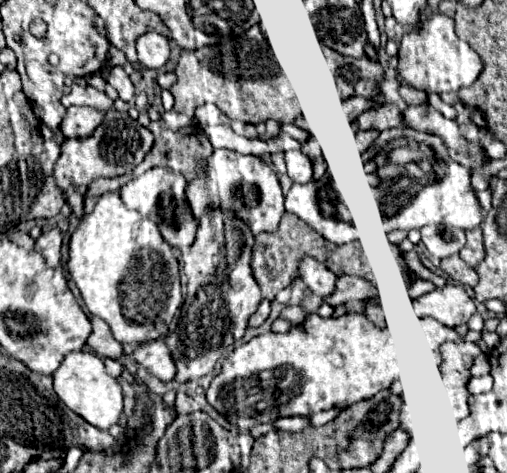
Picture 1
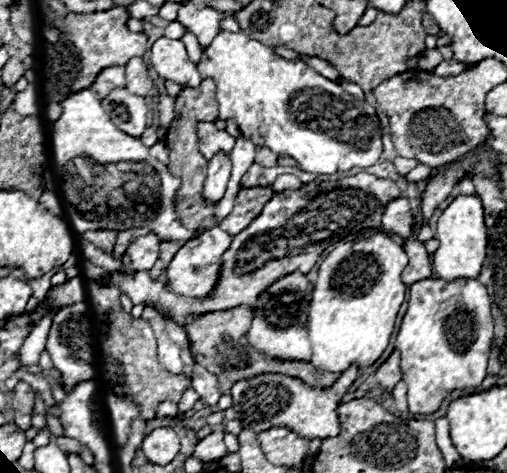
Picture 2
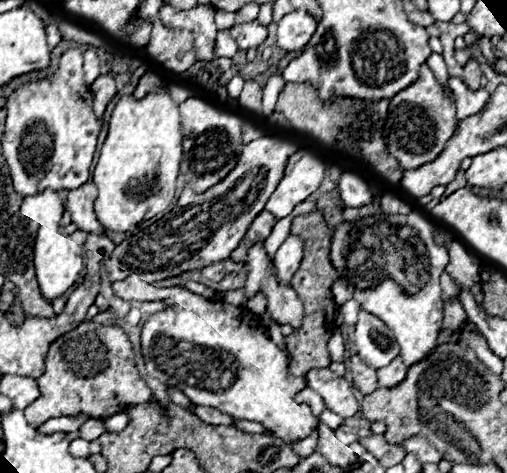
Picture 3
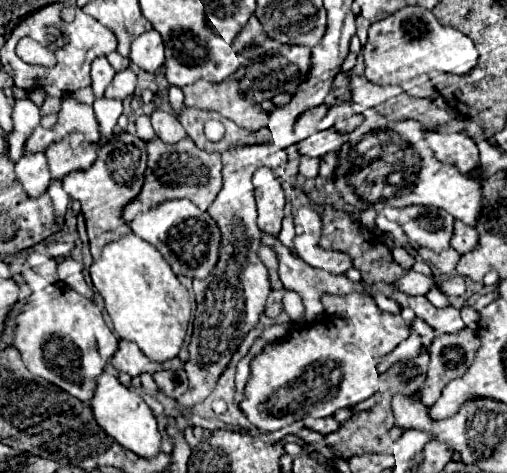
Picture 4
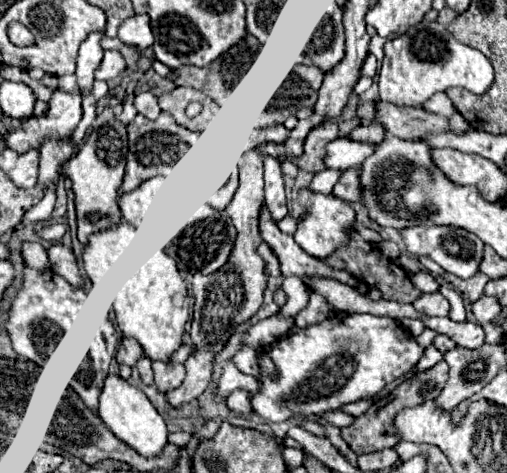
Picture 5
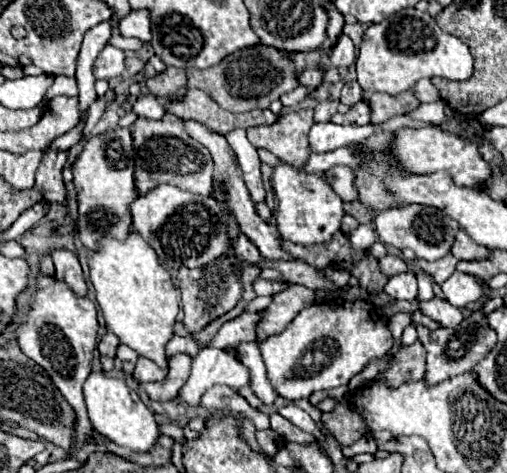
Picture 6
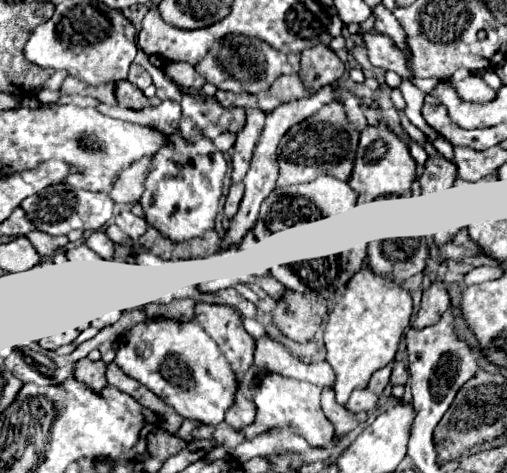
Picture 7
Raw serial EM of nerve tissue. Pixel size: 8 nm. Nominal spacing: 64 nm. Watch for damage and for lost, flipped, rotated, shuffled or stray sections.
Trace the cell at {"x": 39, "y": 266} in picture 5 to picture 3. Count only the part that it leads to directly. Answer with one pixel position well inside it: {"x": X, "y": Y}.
{"x": 92, "y": 71}

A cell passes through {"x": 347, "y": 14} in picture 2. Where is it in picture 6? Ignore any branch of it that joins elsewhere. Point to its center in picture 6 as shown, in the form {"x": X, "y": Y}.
{"x": 366, "y": 444}

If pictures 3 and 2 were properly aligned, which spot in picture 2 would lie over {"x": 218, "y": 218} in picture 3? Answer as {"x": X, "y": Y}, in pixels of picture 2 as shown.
{"x": 278, "y": 235}

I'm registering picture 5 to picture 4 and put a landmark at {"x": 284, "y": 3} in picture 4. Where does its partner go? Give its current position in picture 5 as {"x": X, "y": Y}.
{"x": 274, "y": 5}

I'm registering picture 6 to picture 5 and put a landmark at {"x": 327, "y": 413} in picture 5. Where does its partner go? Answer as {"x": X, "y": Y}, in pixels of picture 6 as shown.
{"x": 305, "y": 400}

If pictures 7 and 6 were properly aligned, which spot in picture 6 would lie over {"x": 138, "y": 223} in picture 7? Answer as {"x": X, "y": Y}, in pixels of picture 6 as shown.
{"x": 352, "y": 237}

